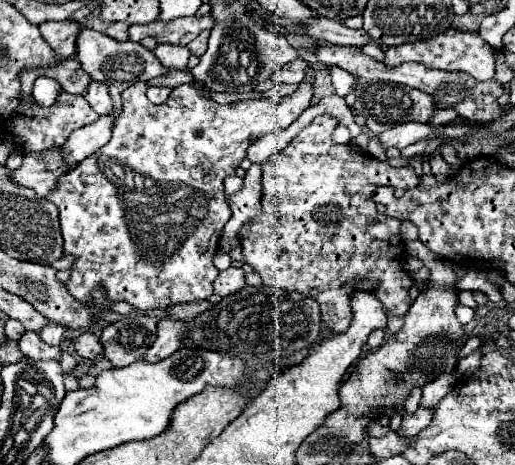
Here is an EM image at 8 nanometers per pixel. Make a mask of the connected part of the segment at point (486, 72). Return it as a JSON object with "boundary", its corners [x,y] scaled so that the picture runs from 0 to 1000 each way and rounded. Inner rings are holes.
{"boundary":[[[868,62],[829,88],[806,88],[806,92],[786,92],[775,101],[748,105],[744,135],[751,144],[775,144],[786,131],[810,131],[810,135],[821,135],[825,144],[841,144],[841,148],[899,153],[899,157],[911,157],[915,166],[922,166],[926,174],[950,174],[961,166],[961,105],[946,88],[934,84],[930,67]]]}

